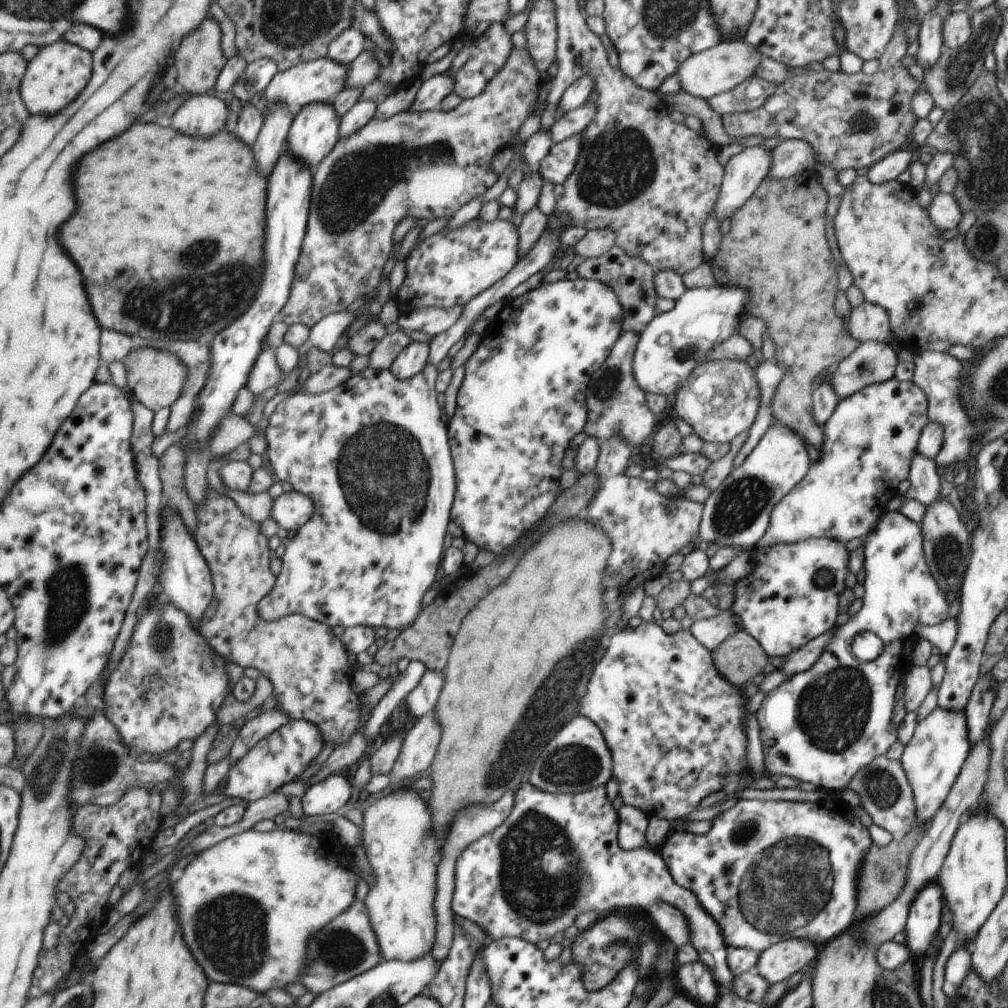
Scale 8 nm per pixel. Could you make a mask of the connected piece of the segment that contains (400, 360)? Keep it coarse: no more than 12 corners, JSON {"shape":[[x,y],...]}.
{"shape":[[412,341],[389,368],[408,380],[422,373],[430,358],[428,342]]}

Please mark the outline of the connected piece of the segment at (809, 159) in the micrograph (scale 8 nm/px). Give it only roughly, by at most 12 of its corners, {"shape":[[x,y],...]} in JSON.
{"shape":[[788,139],[770,150],[767,180],[786,180],[812,169],[815,147]]}

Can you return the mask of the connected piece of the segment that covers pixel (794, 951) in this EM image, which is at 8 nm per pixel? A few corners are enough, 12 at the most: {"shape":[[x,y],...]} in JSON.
{"shape":[[788,938],[763,950],[757,970],[778,984],[815,961],[818,948]]}

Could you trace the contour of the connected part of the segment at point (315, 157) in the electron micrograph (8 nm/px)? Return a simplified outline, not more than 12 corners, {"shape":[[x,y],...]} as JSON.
{"shape":[[334,101],[298,109],[287,142],[315,172],[343,137]]}

